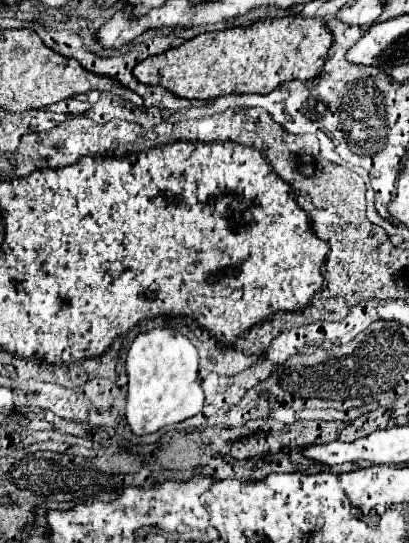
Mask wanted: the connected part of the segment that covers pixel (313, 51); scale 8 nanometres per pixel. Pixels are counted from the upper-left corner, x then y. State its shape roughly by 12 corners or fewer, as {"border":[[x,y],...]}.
{"border":[[318,18],[198,34],[132,68],[178,98],[318,76]]}

